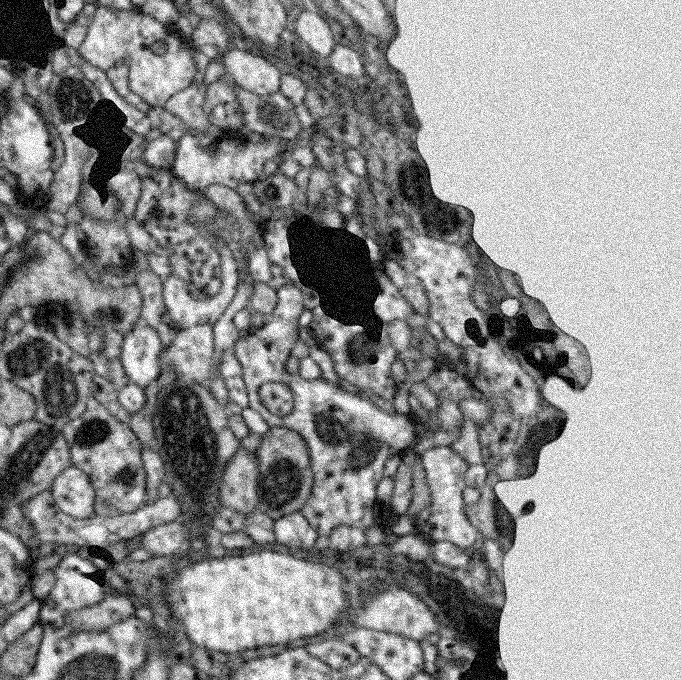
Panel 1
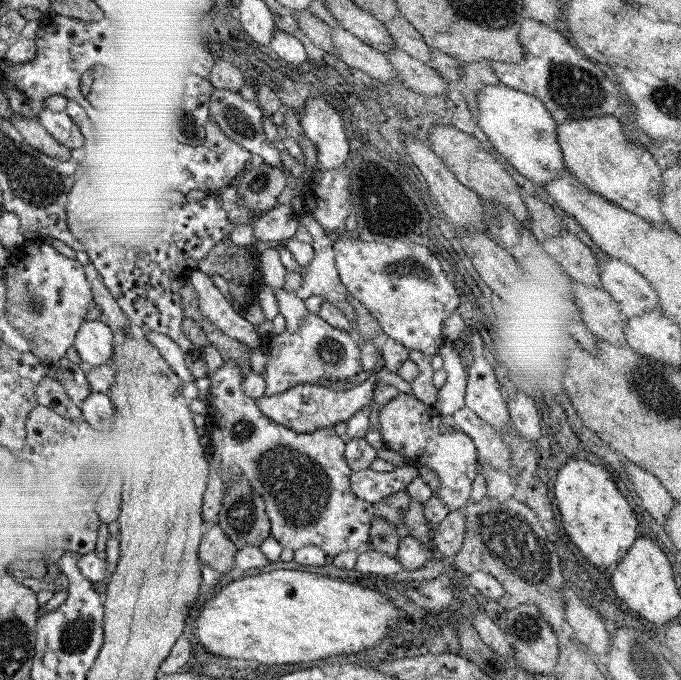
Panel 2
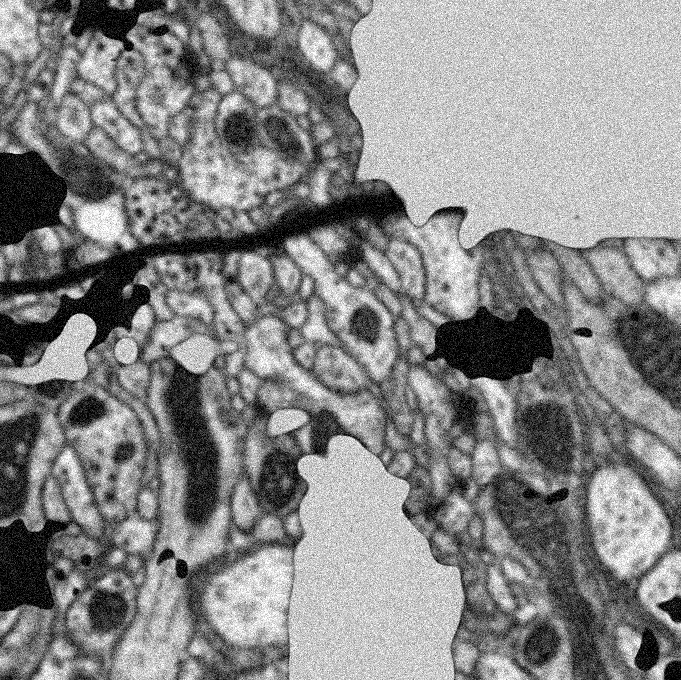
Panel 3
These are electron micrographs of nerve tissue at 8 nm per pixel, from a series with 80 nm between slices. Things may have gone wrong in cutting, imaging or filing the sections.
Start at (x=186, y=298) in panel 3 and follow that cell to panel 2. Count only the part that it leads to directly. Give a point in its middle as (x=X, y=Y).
(x=172, y=354)

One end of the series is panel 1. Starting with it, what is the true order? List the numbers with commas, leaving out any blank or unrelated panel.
1, 3, 2

